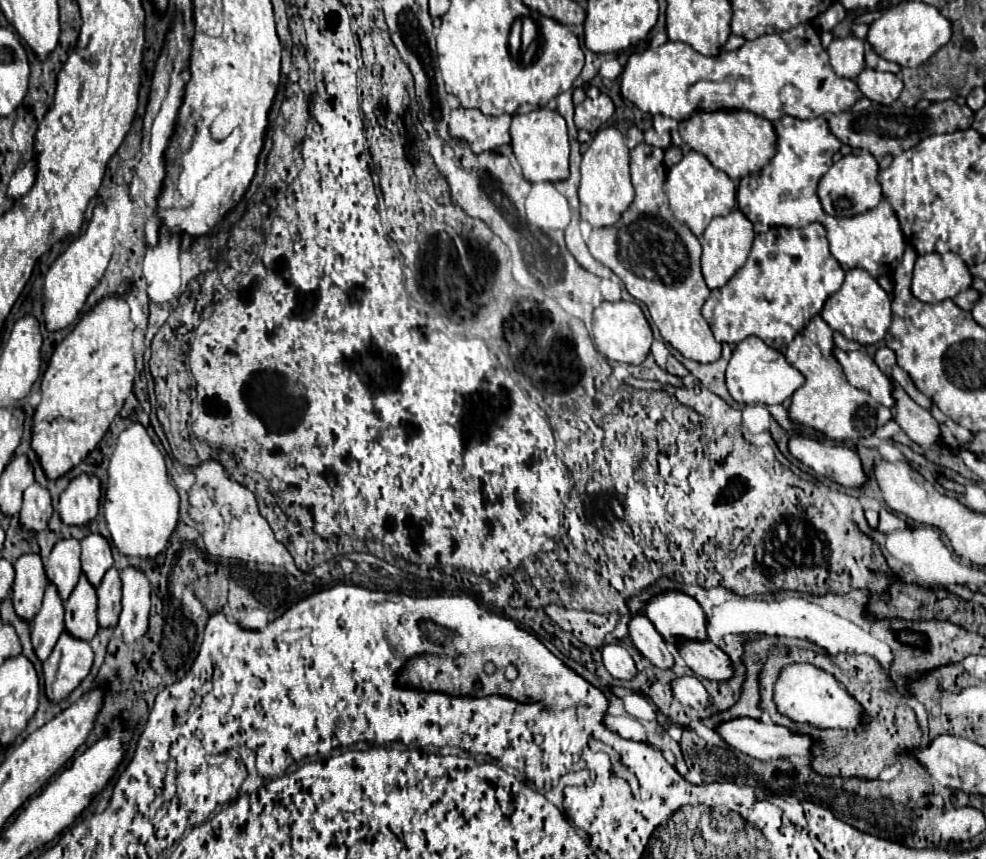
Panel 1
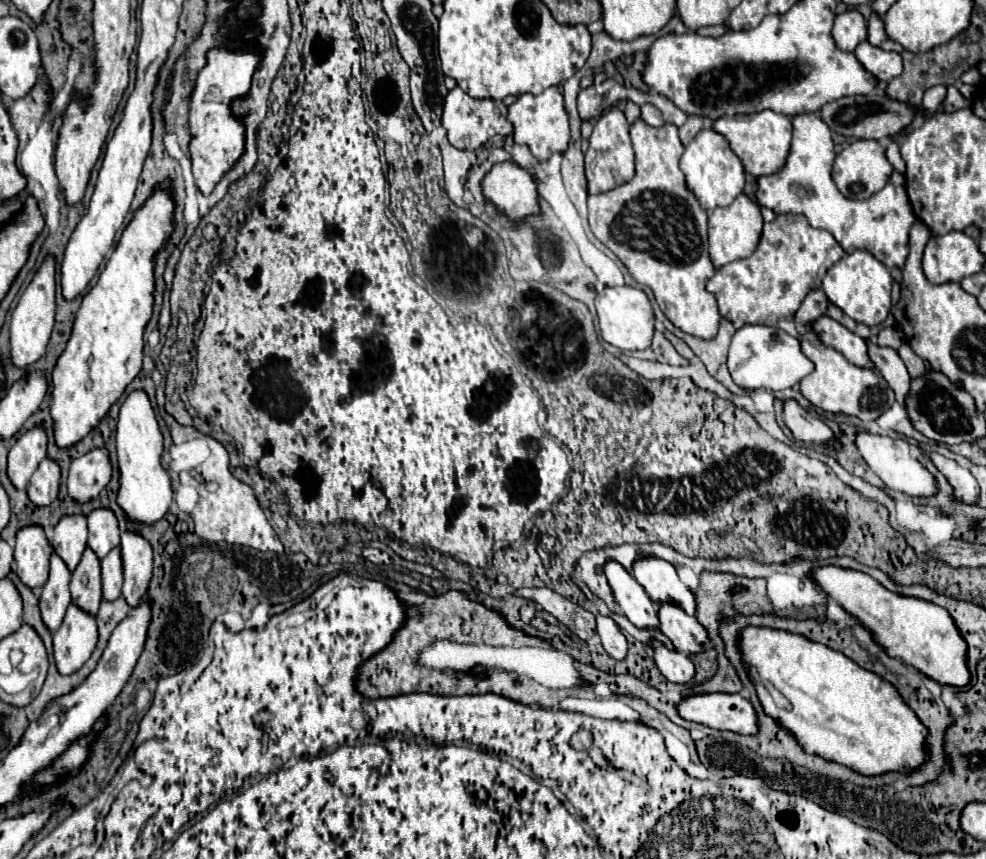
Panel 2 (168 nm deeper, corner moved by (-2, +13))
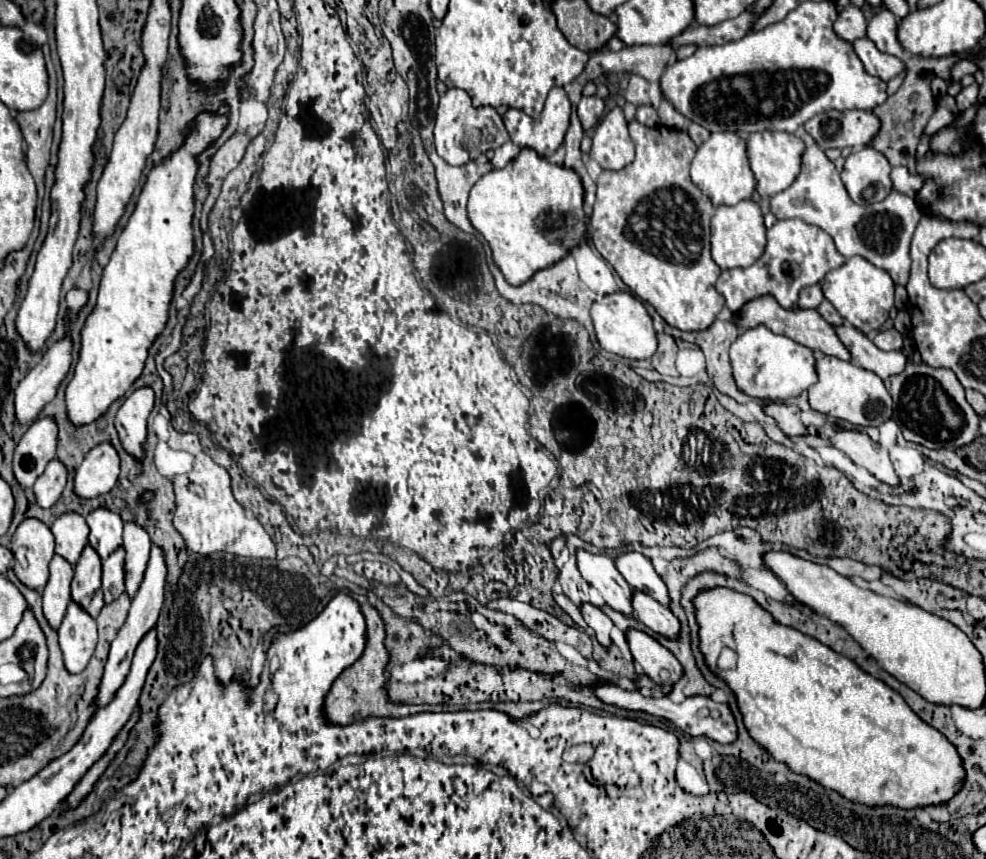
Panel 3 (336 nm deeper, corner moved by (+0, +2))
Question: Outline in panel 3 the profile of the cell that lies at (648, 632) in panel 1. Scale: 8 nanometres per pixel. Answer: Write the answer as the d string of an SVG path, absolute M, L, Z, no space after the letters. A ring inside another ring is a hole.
M576 549L576 565L584 581L596 587L612 609L624 615L632 615L632 587L624 581L624 577L618 573L614 561L608 555L594 555L584 549Z

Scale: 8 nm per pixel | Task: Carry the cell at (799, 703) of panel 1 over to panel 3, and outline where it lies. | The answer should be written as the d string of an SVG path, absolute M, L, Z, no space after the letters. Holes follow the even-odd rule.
M714 587L714 589L706 589L700 591L694 597L694 611L696 611L696 623L698 623L698 637L700 637L700 651L704 655L704 661L708 665L708 669L720 677L736 695L736 703L738 709L742 713L742 721L746 731L750 733L750 737L754 737L754 741L758 741L758 745L762 745L776 761L786 763L794 773L806 775L812 781L816 781L818 785L832 789L836 793L840 793L844 799L852 801L852 803L860 803L860 805L868 805L868 807L878 807L878 805L892 805L892 807L900 807L900 809L918 809L918 807L928 807L928 805L940 805L940 803L948 803L958 789L962 789L964 783L964 765L962 765L962 757L958 757L958 751L954 749L954 745L950 745L950 741L946 741L946 737L942 733L938 733L938 729L934 729L932 725L926 725L902 699L902 695L894 689L890 689L884 681L874 679L872 675L868 675L866 671L862 671L854 661L850 661L848 657L832 651L830 647L822 645L818 639L804 635L788 625L780 625L778 621L774 621L772 613L768 613L764 607L760 607L750 595L738 593L734 589L728 587ZM722 647L732 647L738 651L738 667L734 671L722 671L716 667L716 659L722 651Z

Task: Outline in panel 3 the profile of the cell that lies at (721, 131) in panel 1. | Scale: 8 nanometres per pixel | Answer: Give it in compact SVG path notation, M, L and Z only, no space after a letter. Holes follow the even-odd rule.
M762 131L762 133L752 133L748 137L748 159L750 159L750 167L758 181L756 191L760 193L762 199L770 199L794 183L794 179L800 173L804 149L806 149L804 141L800 137L796 137L794 133Z

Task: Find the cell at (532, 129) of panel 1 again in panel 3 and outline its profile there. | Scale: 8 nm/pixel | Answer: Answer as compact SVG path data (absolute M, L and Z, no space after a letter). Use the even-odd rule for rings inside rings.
M554 87L550 89L548 93L548 99L546 99L546 105L544 105L544 111L540 113L540 117L528 117L526 113L522 113L520 109L508 109L504 113L504 125L508 129L508 135L510 139L518 145L518 147L530 147L534 149L538 155L542 157L550 157L558 147L560 143L564 141L564 135L568 131L568 125L570 125L570 113L572 113L572 107L570 107L570 101L568 101L568 95L562 87Z

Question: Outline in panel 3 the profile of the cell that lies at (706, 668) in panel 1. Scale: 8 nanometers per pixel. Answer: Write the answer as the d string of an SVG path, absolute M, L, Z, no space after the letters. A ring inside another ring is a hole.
M634 591L632 593L632 609L634 609L634 617L640 619L654 633L660 633L668 639L678 637L678 633L680 633L678 619L672 615L672 611L668 607L660 605L650 595L646 595L642 591Z

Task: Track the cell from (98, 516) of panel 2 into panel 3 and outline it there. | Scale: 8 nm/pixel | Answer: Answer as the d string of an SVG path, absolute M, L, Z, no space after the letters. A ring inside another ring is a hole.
M98 507L88 513L86 523L90 527L90 545L102 559L122 545L124 521L118 513Z

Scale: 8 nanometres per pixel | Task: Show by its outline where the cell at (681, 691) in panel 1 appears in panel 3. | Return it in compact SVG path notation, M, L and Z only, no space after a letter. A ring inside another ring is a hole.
M626 629L626 641L634 661L656 685L672 685L680 681L682 665L654 637L638 629Z

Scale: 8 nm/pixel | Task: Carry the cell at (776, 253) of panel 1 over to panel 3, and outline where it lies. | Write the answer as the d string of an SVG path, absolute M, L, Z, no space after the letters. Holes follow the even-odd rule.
M784 219L776 221L768 229L768 245L764 255L746 269L722 271L716 289L724 295L726 305L732 313L736 313L748 299L756 299L768 293L776 297L782 307L792 309L798 303L798 293L802 287L822 281L828 271L840 267L844 261L846 259L838 253L832 237L826 231L818 229L816 225L804 223L802 219Z

